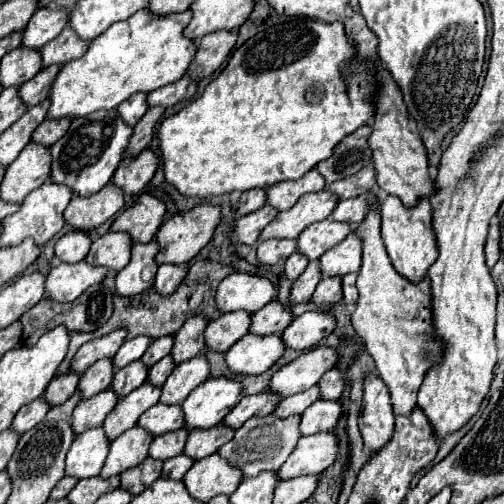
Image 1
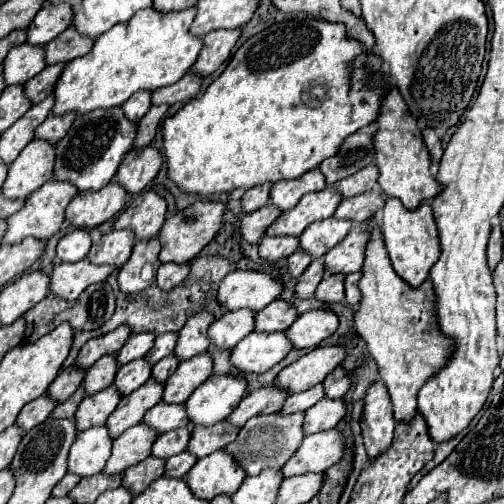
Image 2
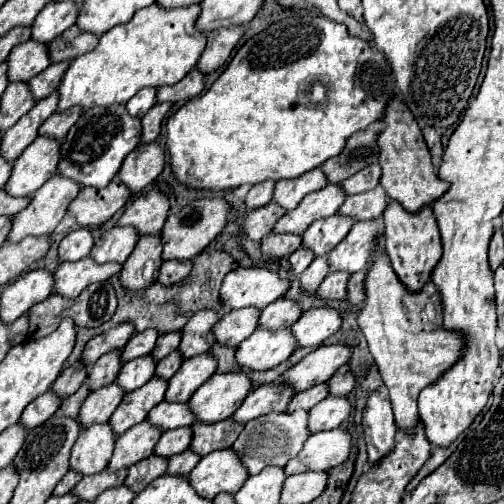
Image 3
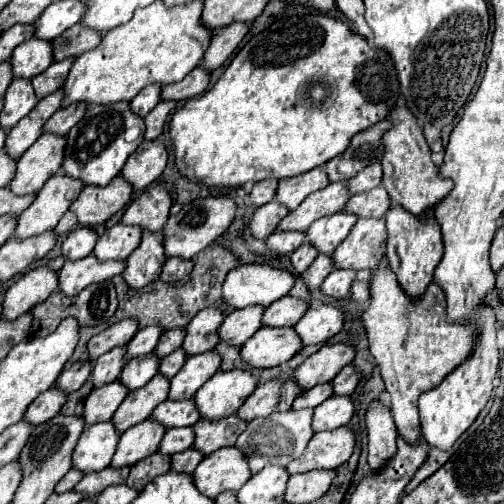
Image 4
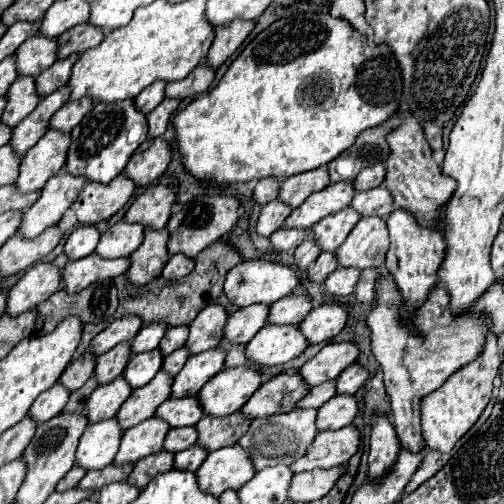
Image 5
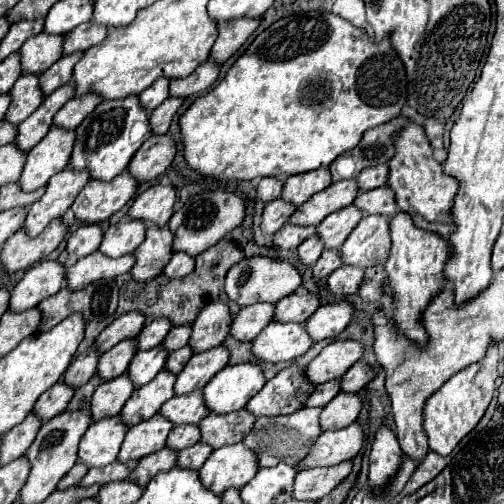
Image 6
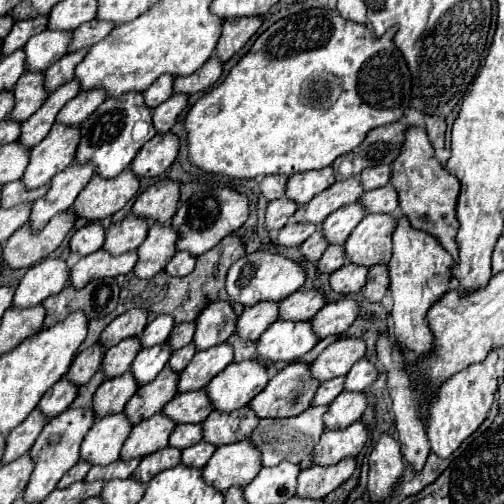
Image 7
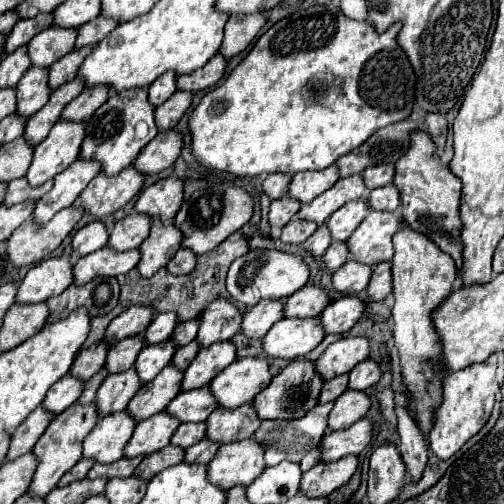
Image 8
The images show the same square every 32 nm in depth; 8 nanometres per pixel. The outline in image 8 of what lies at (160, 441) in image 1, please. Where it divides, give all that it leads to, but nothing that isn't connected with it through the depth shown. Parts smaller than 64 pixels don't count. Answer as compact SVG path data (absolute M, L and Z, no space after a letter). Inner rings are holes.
M202 422L200 424L180 424L178 430L174 432L170 444L180 446L180 448L188 448L188 446L204 440L204 432L206 432L206 428Z

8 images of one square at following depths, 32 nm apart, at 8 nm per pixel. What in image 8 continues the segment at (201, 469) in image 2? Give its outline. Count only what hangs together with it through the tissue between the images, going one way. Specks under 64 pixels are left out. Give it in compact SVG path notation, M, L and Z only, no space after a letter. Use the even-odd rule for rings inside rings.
M240 440L222 444L208 464L208 480L230 490L232 486L248 486L264 470L264 450L256 440Z

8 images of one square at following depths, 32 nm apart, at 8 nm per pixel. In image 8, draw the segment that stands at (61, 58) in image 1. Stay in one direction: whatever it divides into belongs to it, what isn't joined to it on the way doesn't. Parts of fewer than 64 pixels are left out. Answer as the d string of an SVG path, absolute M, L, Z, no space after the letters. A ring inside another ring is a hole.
M96 18L96 20L90 20L88 24L82 24L78 28L78 34L76 34L76 42L74 42L74 48L84 48L84 46L94 46L98 44L104 36L110 34L110 30L114 30L118 26L116 20L108 20L108 18Z

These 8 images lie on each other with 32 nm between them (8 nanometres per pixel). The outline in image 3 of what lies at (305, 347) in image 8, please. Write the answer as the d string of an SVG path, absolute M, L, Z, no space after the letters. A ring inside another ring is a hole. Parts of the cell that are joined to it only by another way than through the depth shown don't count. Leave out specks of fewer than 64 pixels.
M290 328L272 330L272 332L256 330L236 348L234 360L238 362L240 368L264 372L284 362L294 348L296 348L296 342L290 334Z

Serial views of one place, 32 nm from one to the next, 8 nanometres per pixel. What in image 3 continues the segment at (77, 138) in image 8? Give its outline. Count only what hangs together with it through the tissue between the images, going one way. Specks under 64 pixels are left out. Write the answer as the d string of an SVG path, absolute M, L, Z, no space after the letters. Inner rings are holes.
M38 136L14 162L4 192L14 198L30 196L36 192L48 178L56 174L56 164L60 158L58 150L58 140Z

